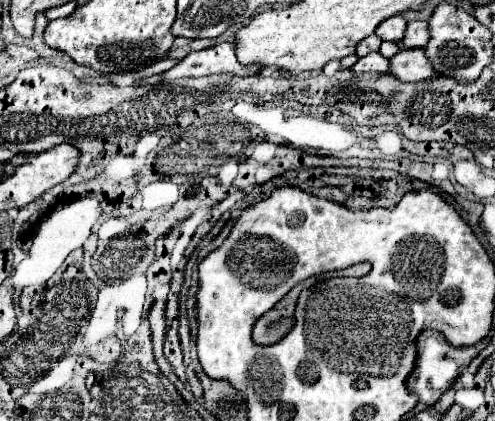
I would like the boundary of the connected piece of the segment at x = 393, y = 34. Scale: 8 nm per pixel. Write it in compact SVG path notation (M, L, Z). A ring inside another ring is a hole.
M394 16L392 20L380 24L380 28L376 28L376 34L378 34L382 40L388 40L388 42L396 42L396 44L400 44L402 38L404 38L406 26L408 26L408 22L406 22L402 16Z

